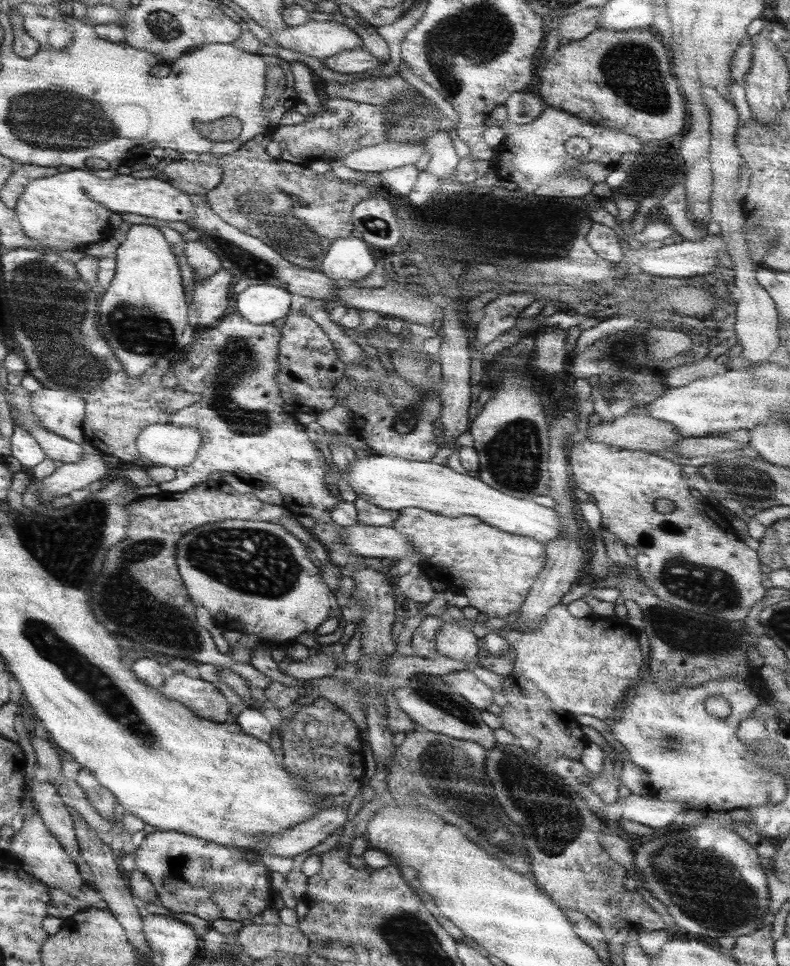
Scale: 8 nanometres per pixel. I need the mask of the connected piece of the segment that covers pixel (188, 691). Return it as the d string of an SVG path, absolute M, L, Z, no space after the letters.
M173 672L159 691L168 699L176 700L198 716L217 723L224 723L229 716L226 697L220 689L208 681Z

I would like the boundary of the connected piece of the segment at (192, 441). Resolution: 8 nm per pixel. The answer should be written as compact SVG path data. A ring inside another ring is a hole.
M151 424L143 428L136 439L139 464L145 468L166 465L178 471L192 464L201 443L201 432L194 427Z

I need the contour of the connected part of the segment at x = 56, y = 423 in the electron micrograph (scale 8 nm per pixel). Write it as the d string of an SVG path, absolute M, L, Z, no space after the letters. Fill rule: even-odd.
M42 387L29 394L32 412L46 430L81 445L86 440L82 432L85 402L73 391Z

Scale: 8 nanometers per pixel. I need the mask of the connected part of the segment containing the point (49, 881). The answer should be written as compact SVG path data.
M37 810L25 818L23 827L19 829L12 839L9 855L20 861L23 869L34 878L37 878L48 888L58 888L68 894L80 895L86 890L89 884L82 878L78 871L78 865L70 858L62 845L51 835Z

